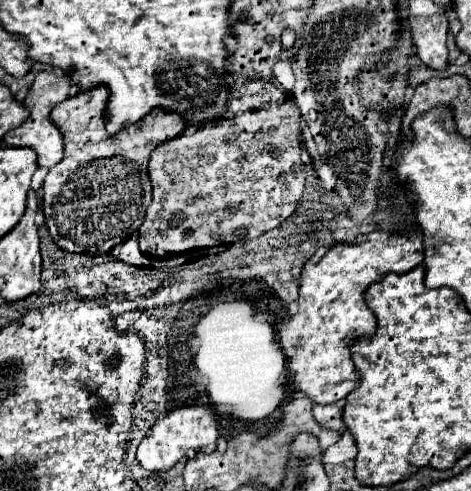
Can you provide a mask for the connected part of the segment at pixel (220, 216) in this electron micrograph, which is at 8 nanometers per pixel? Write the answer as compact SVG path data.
M257 79L257 81L249 81L247 87L235 89L235 119L221 119L217 123L205 125L203 131L195 133L195 135L181 135L175 137L163 145L159 145L149 159L147 171L149 171L149 179L153 185L153 201L145 213L145 219L139 227L139 249L141 253L153 257L153 259L171 259L177 257L181 253L187 253L191 249L205 249L205 247L217 247L217 245L227 245L227 243L235 243L241 239L255 239L259 235L263 235L265 231L281 225L289 215L295 213L297 203L301 199L303 187L305 187L305 165L301 161L301 151L303 151L303 141L301 141L301 127L299 127L299 111L295 107L295 101L291 95L283 93L281 89L277 89L273 83Z

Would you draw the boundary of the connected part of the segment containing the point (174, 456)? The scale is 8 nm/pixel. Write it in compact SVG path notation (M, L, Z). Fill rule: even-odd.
M203 405L181 407L157 419L155 427L149 429L149 433L145 435L145 439L137 449L137 461L147 471L169 471L183 457L189 457L191 453L199 453L199 451L213 453L215 447L217 447L217 429L211 409Z

